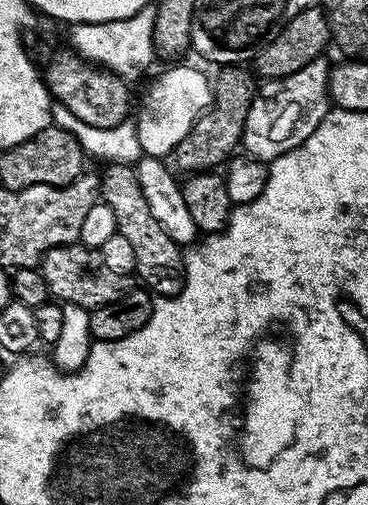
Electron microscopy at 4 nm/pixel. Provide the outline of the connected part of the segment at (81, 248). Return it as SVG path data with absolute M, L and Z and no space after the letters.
M79 242L50 249L40 259L38 269L49 293L57 301L64 304L77 304L89 310L106 306L110 302L118 302L118 298L122 298L134 288L132 276L114 274L114 270L106 266L106 258L102 258L99 250L88 248Z

